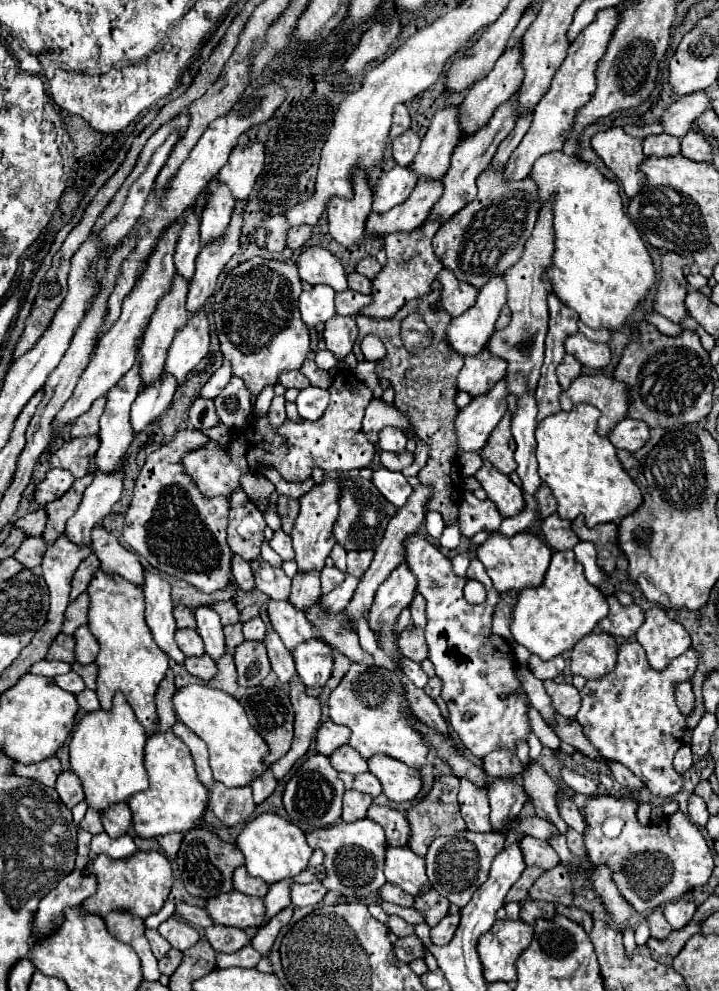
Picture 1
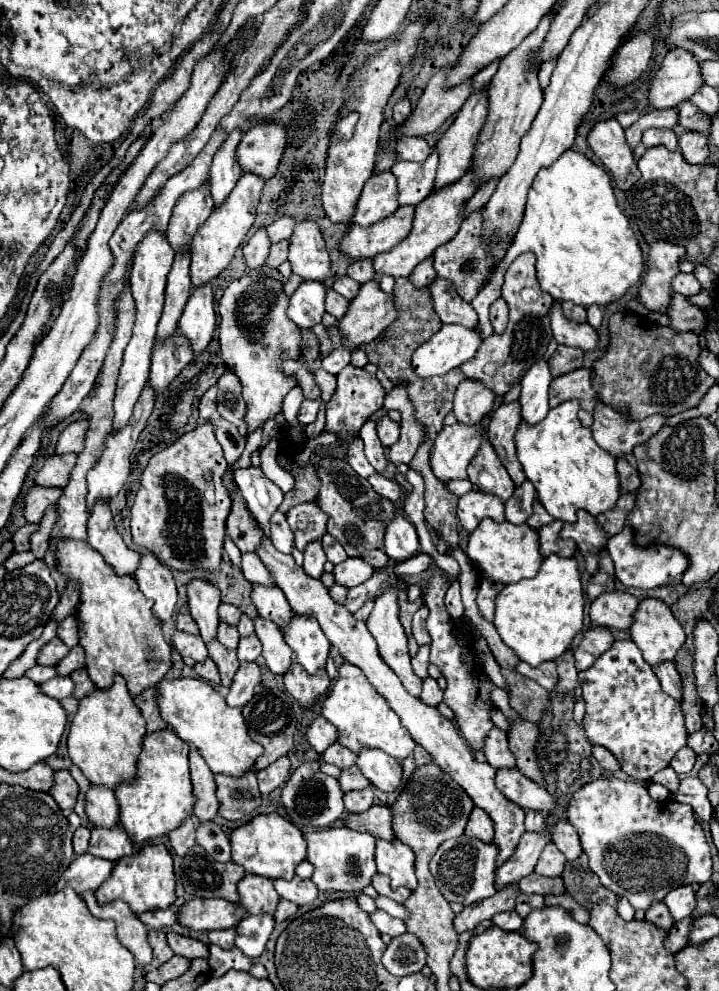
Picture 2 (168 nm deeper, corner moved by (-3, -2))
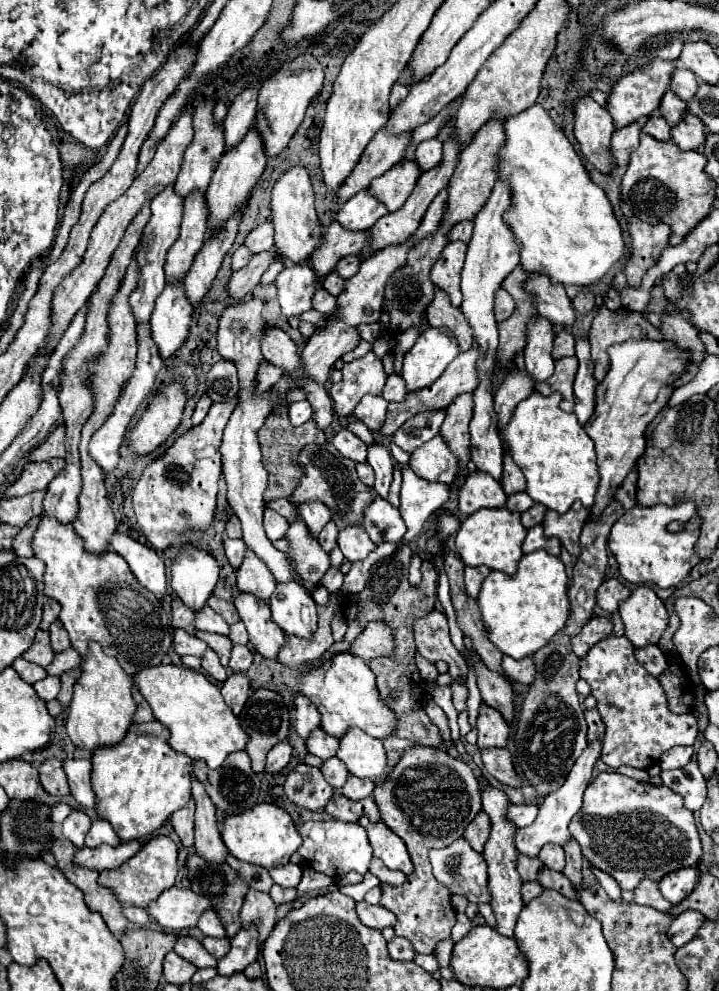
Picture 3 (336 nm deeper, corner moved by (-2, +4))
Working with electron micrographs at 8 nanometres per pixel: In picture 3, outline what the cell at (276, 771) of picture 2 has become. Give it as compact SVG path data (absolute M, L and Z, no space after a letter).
M281 741L269 751L265 771L267 773L279 773L289 763L289 759L291 759L291 745L287 741Z

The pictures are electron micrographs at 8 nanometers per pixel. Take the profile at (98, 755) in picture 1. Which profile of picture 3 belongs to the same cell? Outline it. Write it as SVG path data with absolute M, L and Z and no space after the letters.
M91 641L87 655L81 661L81 675L73 685L73 699L67 711L67 733L77 747L85 747L89 751L97 749L99 745L113 745L119 743L135 713L135 701L131 697L133 681L121 669L121 665L103 653L101 645Z

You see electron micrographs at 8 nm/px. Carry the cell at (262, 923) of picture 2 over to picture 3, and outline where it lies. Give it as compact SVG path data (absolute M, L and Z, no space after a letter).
M241 929L241 933L231 939L231 951L227 957L217 963L217 973L241 973L249 963L253 963L257 959L257 935L259 933L255 933L255 929Z

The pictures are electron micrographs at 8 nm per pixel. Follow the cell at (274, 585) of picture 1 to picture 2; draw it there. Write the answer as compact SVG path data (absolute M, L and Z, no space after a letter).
M244 553L242 555L242 573L254 585L276 587L274 575L268 571L268 567L260 561L260 557L256 553Z

